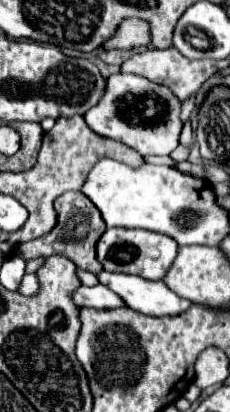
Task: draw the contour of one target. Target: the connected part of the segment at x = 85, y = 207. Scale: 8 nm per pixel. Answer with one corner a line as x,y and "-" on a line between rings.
67,191
67,193
59,195
55,201
55,211
57,211
57,225
47,235
41,235
33,241
19,245
17,255
23,259
35,259
35,257
51,257
51,255
59,253
59,255
65,255
67,259
71,259
77,267
91,271
91,273
99,273
103,267
99,265
99,261
95,257
95,245
105,231
101,213
79,191

